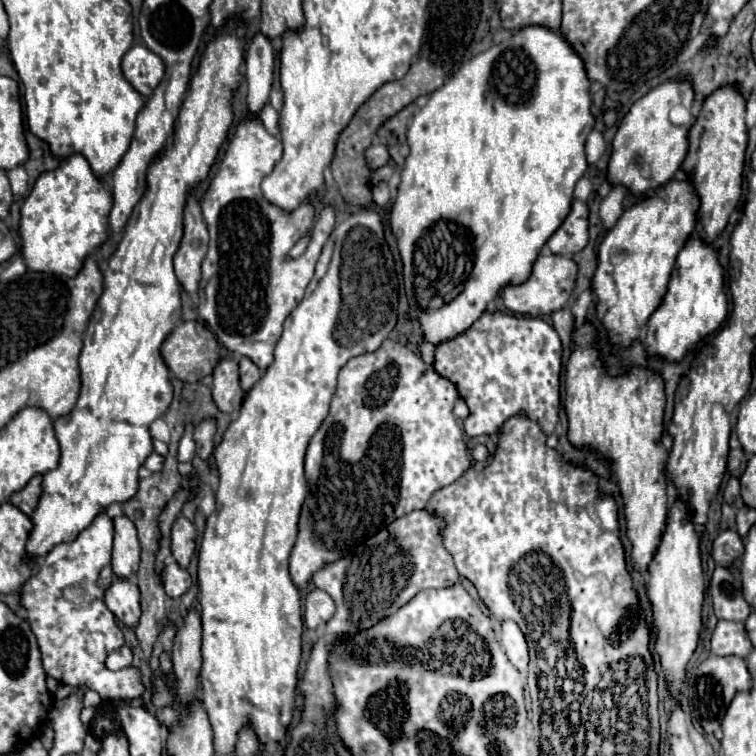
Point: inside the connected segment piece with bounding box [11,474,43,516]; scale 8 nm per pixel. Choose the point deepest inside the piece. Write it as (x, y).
(26, 500)

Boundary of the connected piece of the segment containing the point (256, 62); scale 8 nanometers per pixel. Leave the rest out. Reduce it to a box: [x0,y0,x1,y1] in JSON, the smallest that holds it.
[247,32,273,114]

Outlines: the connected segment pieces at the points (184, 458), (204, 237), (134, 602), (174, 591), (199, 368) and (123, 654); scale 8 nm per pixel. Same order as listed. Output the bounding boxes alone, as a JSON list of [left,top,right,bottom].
[[179,424,195,462],[175,196,209,294],[105,578,141,630],[163,560,191,598],[161,322,219,382],[107,646,131,670]]

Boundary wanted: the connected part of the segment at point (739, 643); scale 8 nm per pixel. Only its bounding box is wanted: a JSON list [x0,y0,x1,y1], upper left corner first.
[711,620,753,658]

